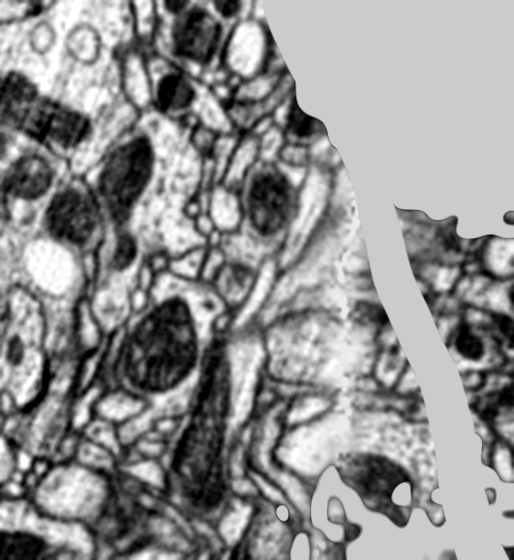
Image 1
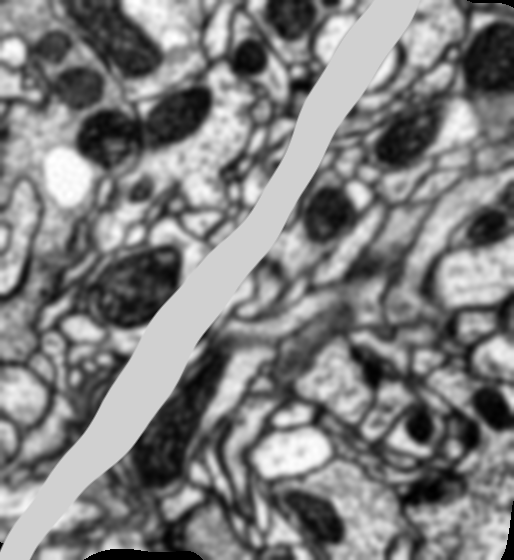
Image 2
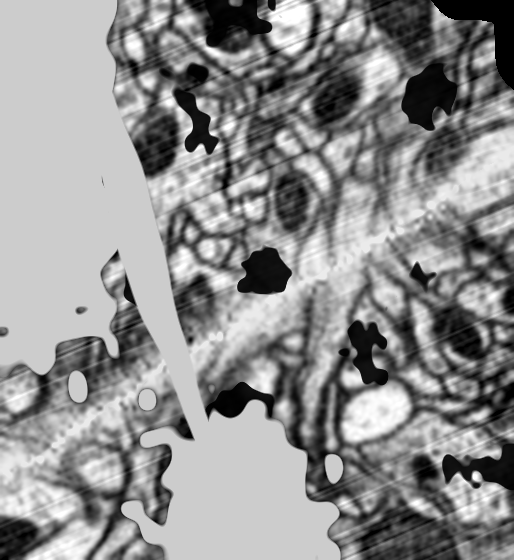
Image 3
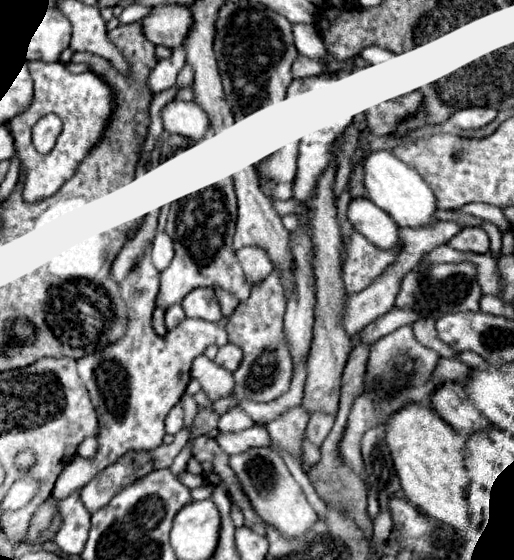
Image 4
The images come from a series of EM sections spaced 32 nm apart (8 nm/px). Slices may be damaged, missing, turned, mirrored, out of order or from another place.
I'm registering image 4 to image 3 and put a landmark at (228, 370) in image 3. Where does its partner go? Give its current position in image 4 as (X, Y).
(251, 183)

